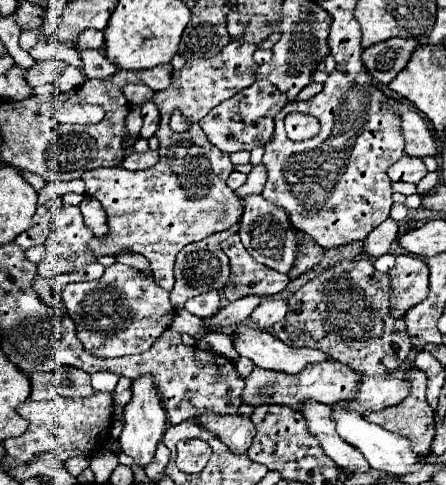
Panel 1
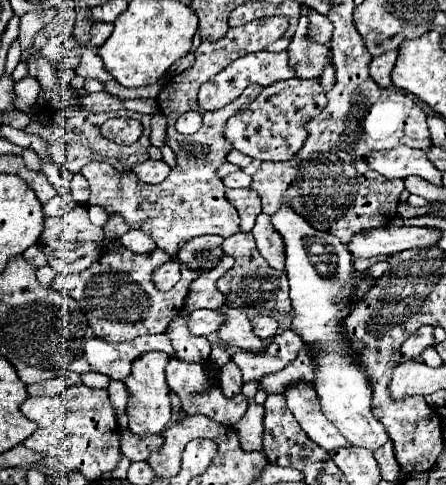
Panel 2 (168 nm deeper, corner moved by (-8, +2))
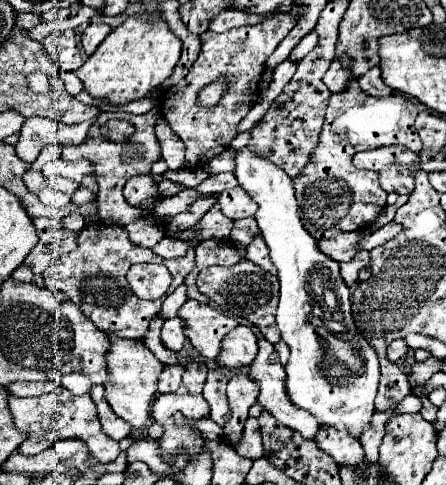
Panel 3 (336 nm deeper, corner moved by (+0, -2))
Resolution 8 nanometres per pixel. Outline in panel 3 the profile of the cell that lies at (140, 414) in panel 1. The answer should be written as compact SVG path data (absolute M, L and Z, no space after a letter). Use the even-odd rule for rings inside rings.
M108 335L108 341L108 379L102 383L106 389L106 401L118 417L128 421L132 427L142 427L150 421L150 405L158 391L156 383L164 365L140 339L120 339L118 335Z

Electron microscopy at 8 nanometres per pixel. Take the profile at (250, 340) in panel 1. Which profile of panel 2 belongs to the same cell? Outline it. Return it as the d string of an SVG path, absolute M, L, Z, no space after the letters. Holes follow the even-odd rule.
M224 305L222 313L226 313L226 323L218 331L222 343L242 351L264 351L268 347L268 339L260 339L252 331L250 319L238 307Z

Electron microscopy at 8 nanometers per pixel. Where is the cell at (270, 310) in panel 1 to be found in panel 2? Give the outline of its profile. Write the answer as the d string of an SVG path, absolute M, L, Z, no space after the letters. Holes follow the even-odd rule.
M258 315L252 319L252 327L254 327L256 335L260 335L262 339L270 339L278 331L278 321L270 315Z

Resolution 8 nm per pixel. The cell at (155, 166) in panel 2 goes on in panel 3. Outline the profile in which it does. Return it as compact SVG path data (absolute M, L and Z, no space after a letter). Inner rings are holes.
M136 175L134 179L126 181L124 199L138 209L148 209L158 199L158 187L150 175Z

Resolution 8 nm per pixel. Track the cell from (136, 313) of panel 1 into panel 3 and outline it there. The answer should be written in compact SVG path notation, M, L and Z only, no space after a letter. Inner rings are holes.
M102 221L88 223L84 227L84 231L80 231L76 241L78 241L76 251L60 255L60 259L56 259L56 263L52 263L42 273L46 287L50 291L54 291L54 289L64 291L80 307L80 311L94 321L94 325L100 331L104 331L108 335L116 333L116 335L126 337L126 339L142 339L146 335L148 323L152 317L158 315L160 305L162 305L165 297L170 295L186 279L186 275L192 271L194 247L198 245L198 241L192 239L192 241L188 241L190 249L186 251L186 255L182 255L180 259L162 259L158 255L152 255L150 249L144 249L144 247L130 243L124 227L106 225ZM134 263L164 263L164 267L168 267L174 281L172 281L172 285L164 297L157 300L142 300L130 291L128 281L126 281L126 271Z

